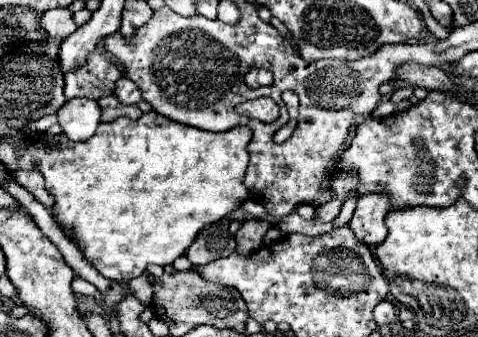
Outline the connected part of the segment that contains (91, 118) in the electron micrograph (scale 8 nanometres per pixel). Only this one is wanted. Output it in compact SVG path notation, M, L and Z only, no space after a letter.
M86 97L70 99L58 111L58 123L62 125L64 135L72 141L90 139L100 121L102 121L100 105L96 105L94 99Z

